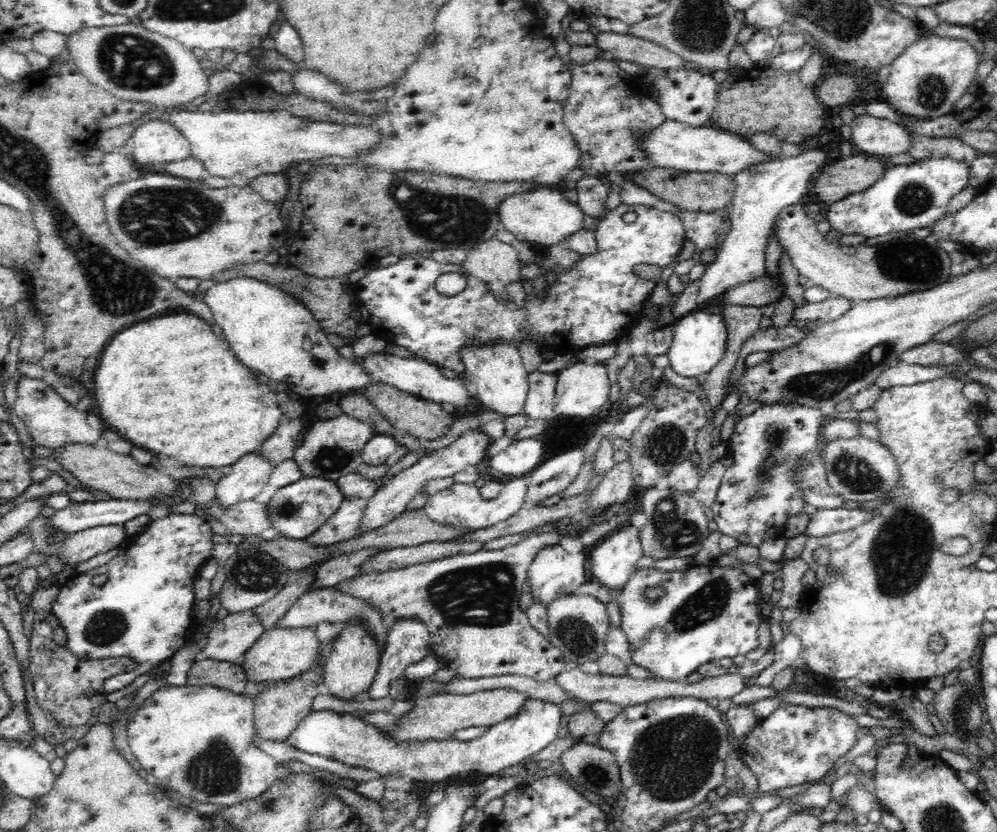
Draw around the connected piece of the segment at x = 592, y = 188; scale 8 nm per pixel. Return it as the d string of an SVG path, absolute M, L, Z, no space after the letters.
M585 174L572 186L577 190L577 205L588 217L600 220L608 214L605 212L604 202L608 196L609 186L602 182L601 177Z

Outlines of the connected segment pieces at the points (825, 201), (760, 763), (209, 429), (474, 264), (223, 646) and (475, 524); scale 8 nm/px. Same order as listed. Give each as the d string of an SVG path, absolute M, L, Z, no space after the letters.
M860 152L858 155L852 155L834 161L830 166L825 166L822 174L816 174L816 184L814 189L822 206L829 207L838 200L845 199L846 196L866 190L871 184L874 184L875 180L878 180L882 176L883 169L888 165L884 159L876 157L875 155L868 155Z
M781 702L750 731L739 753L758 778L757 791L776 794L782 788L814 782L826 775L840 756L852 750L861 737L860 730L853 716L837 708Z
M174 314L174 316L162 316L162 318L152 318L146 322L140 322L128 330L122 330L106 345L102 351L102 356L99 356L99 362L93 370L93 378L91 384L92 394L96 398L96 406L100 410L98 415L106 427L117 432L121 437L130 440L132 444L146 448L146 450L154 450L158 454L166 454L172 458L178 458L181 464L188 467L212 467L226 468L234 465L242 457L254 453L258 450L258 446L268 438L282 422L282 411L279 407L281 397L279 394L272 392L270 386L266 386L266 382L258 382L256 374L246 368L244 364L236 360L236 356L230 352L230 348L218 340L218 336L214 334L214 330L200 320L198 316L188 314Z
M494 236L470 248L462 265L472 276L486 284L496 280L507 286L523 280L520 262L513 245Z
M254 610L230 613L212 625L200 658L239 662L264 631Z
M525 476L513 477L503 484L500 495L493 500L486 500L481 496L478 486L475 484L454 484L453 487L438 495L430 497L424 510L426 515L439 524L446 524L457 530L476 531L489 528L498 522L510 519L525 503L527 484Z

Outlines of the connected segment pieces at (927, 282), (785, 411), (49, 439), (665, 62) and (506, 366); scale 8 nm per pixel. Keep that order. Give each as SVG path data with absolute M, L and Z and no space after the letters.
M800 203L785 206L775 217L773 230L776 230L776 238L782 250L790 256L792 264L798 268L802 276L816 282L816 286L830 291L834 297L844 297L856 302L876 300L879 297L902 296L903 293L920 292L922 289L932 288L952 276L950 268L953 264L949 254L944 251L939 242L914 238L910 235L875 245L843 245L838 239L836 242L828 242L826 236L818 231L816 222L804 214L804 206L800 206Z
M762 404L762 408L736 422L727 443L732 465L725 470L711 508L719 534L751 547L784 536L788 518L802 514L806 505L792 475L792 466L804 454L822 449L825 442L820 438L821 426L826 420L828 417L817 408Z
M21 376L16 394L15 412L24 422L30 436L40 446L57 451L74 444L93 447L98 442L101 431L88 424L86 421L88 413L78 412L74 406L64 400L63 396L60 396L59 392L43 380Z
M600 32L595 38L598 53L610 51L614 60L636 62L645 67L665 71L686 68L684 58L645 39L613 32Z
M495 343L493 346L474 346L461 351L464 379L471 387L476 400L489 410L504 416L516 416L523 412L529 390L529 373L522 365L518 349L510 343Z

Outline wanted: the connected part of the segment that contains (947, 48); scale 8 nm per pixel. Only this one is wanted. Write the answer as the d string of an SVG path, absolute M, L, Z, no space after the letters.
M930 37L906 48L891 64L879 94L902 116L933 120L951 113L954 104L974 80L981 54L966 40Z

